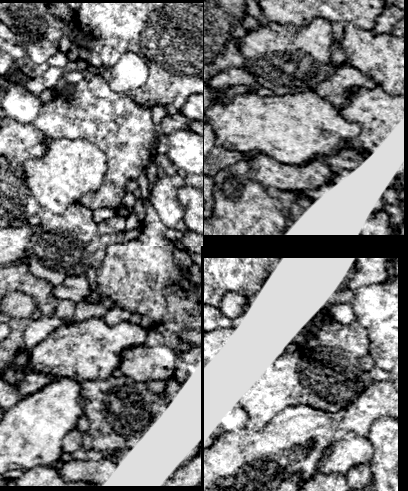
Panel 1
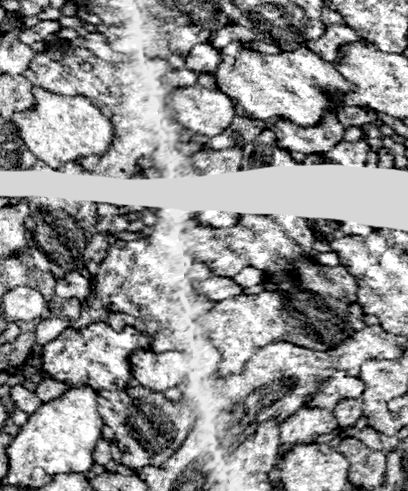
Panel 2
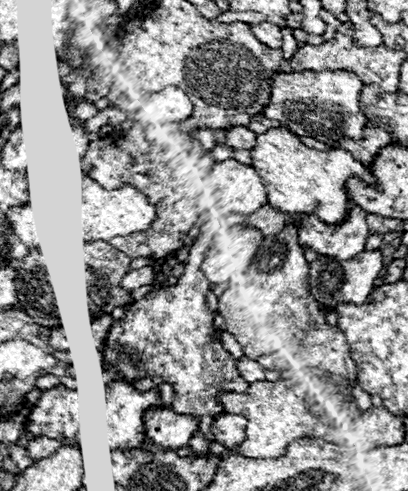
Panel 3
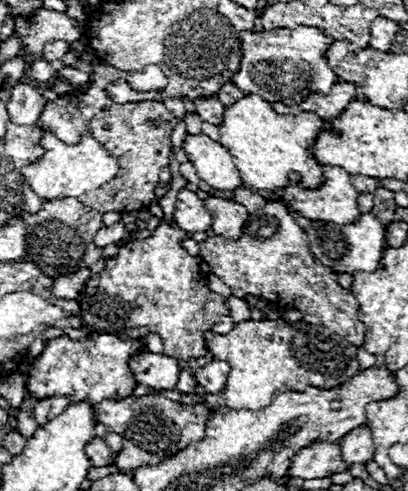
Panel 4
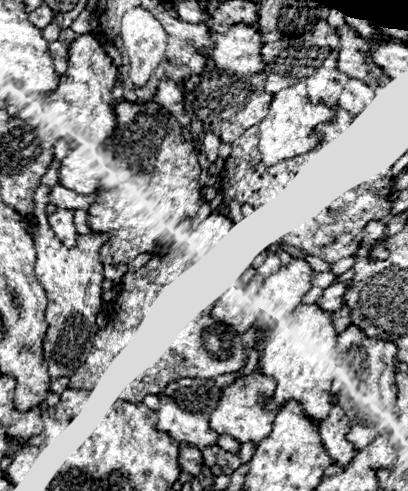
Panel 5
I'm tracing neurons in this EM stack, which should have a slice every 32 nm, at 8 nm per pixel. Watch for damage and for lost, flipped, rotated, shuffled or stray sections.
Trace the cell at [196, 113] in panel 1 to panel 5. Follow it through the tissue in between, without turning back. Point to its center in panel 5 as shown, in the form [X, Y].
[332, 298]

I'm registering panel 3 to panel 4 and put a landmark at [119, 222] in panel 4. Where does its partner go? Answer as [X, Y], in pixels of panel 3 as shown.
[146, 267]

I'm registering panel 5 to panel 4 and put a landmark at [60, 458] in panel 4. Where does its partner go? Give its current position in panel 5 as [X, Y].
[14, 57]

